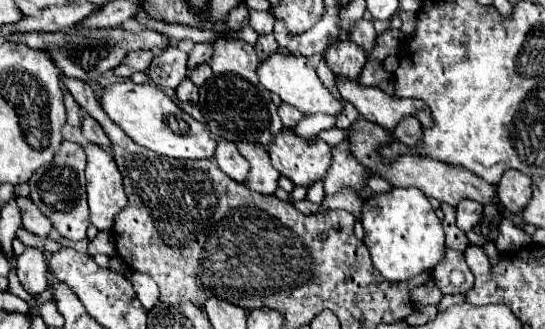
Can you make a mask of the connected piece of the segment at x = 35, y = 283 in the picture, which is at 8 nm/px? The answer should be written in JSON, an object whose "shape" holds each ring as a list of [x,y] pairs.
{"shape":[[[24,249],[24,253],[16,259],[18,263],[18,277],[22,287],[30,295],[40,295],[48,287],[46,277],[46,255],[40,249]]]}

